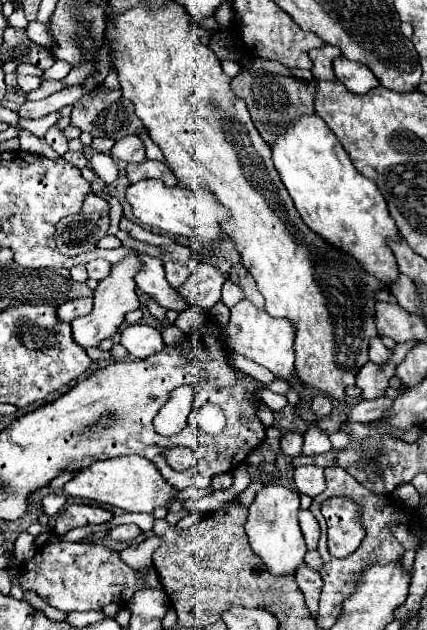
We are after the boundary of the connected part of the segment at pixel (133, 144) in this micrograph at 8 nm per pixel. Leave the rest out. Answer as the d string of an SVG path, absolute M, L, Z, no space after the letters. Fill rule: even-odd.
M122 137L122 139L118 139L116 145L112 147L110 155L114 159L122 159L126 163L142 163L142 161L146 161L144 143L138 137Z

